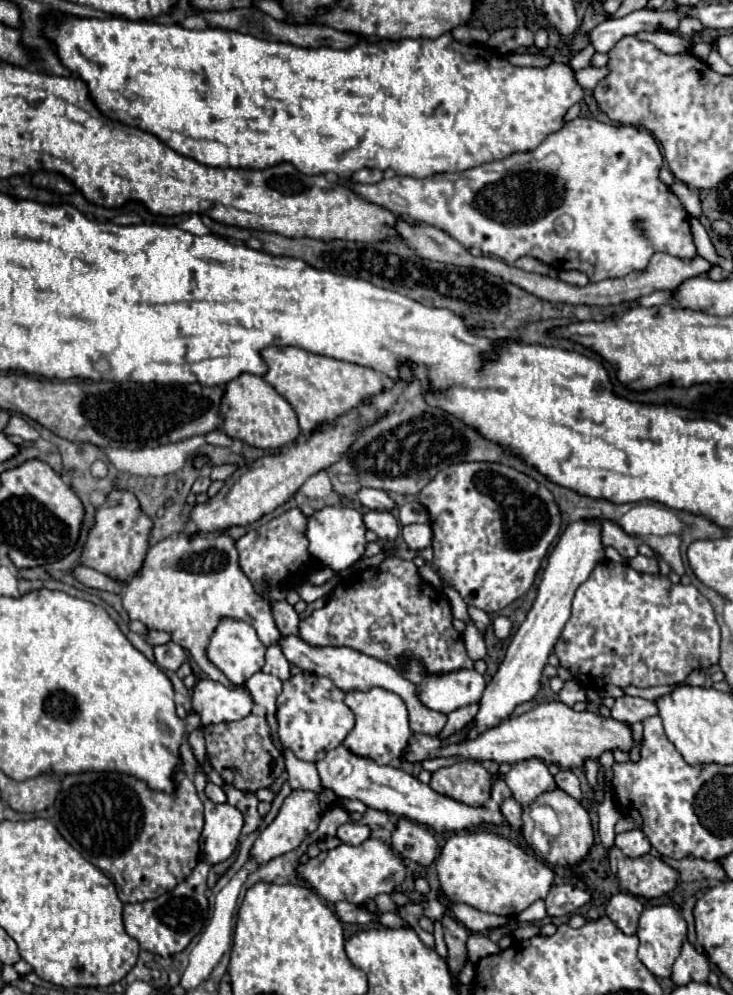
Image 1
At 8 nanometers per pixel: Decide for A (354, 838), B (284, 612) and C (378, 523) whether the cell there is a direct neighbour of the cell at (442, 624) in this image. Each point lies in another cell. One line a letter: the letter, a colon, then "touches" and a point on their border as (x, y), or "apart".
A: apart
B: touches (298, 627)
C: apart

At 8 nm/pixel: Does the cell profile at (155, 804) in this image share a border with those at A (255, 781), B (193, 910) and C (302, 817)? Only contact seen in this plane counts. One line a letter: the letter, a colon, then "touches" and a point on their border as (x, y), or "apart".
A: apart
B: touches (168, 890)
C: apart

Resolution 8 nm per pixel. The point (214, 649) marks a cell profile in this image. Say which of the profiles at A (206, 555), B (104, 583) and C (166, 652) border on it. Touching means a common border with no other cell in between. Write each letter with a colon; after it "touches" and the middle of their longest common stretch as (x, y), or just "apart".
A: touches (213, 633)
B: apart
C: apart

